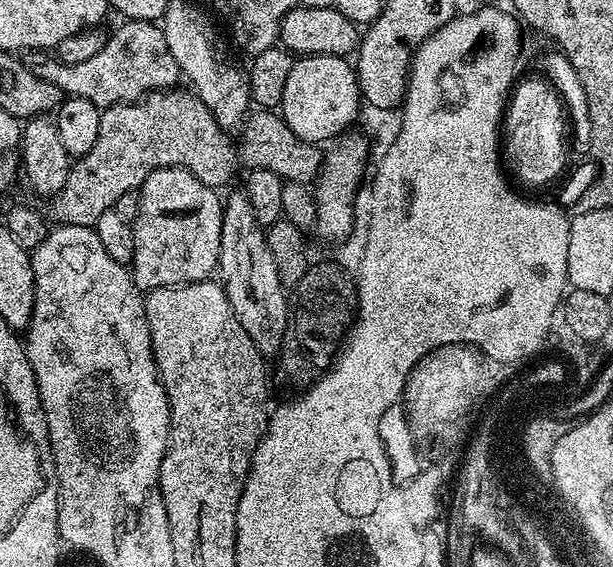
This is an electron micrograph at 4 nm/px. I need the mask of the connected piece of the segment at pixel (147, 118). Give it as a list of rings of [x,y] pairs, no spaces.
[[[179,89],[155,90],[135,102],[120,102],[102,109],[99,136],[95,136],[91,152],[70,165],[67,184],[60,194],[52,199],[58,223],[66,226],[96,227],[99,216],[112,210],[115,200],[119,200],[123,192],[137,190],[145,183],[147,176],[151,176],[151,172],[159,168],[177,166],[181,170],[190,170],[200,182],[214,188],[221,188],[232,176],[233,169],[237,166],[237,154],[229,143],[230,135],[219,125],[207,104],[203,104],[203,100],[197,97],[196,93]]]

